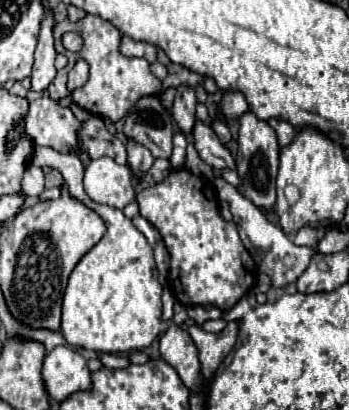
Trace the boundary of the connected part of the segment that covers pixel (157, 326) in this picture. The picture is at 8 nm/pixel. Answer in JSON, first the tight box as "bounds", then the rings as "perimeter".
{"bounds":[32,146,172,352],"perimeter":[[[34,146],[32,166],[50,166],[58,170],[70,186],[70,195],[89,208],[94,208],[106,222],[106,234],[76,264],[64,290],[60,332],[72,346],[94,352],[134,352],[150,346],[158,334],[166,332],[172,320],[162,320],[162,286],[152,256],[152,248],[144,234],[118,208],[102,206],[90,200],[83,188],[84,168],[72,154],[60,154],[52,148]]]}

